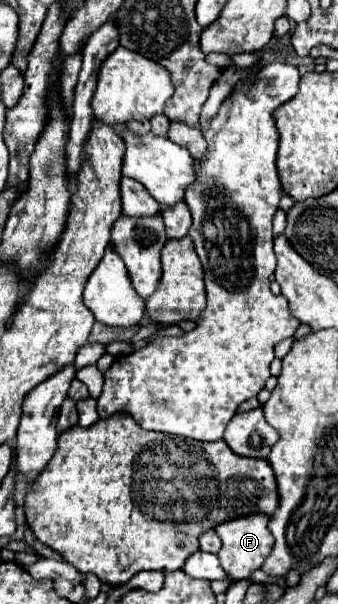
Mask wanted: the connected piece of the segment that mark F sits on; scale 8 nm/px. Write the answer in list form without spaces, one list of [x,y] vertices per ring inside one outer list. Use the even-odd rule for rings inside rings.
[[[243,515],[239,519],[231,519],[227,523],[219,523],[215,527],[217,535],[223,541],[223,547],[219,551],[219,559],[221,559],[221,567],[225,569],[227,575],[231,575],[233,579],[247,579],[253,571],[261,569],[263,561],[267,559],[267,555],[271,553],[273,547],[273,535],[267,527],[269,517],[267,515]]]

